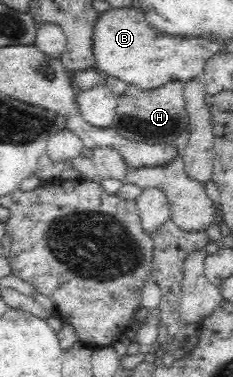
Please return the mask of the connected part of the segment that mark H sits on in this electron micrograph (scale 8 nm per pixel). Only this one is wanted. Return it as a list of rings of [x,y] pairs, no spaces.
[[[175,79],[152,90],[142,90],[133,84],[127,85],[122,96],[118,97],[112,128],[120,136],[137,143],[165,145],[187,133],[190,125],[190,115],[186,110],[184,98],[184,83]]]

